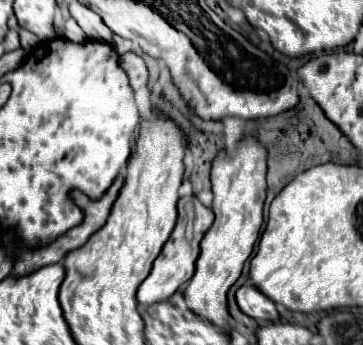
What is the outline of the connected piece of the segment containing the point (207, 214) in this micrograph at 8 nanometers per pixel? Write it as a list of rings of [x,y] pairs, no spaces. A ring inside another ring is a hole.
[[[194,195],[190,197],[182,197],[178,201],[178,221],[176,227],[170,235],[170,239],[166,241],[166,245],[162,247],[162,253],[158,255],[158,259],[152,265],[150,275],[142,281],[142,285],[138,287],[138,303],[142,305],[154,305],[160,301],[166,301],[172,293],[176,293],[176,289],[188,281],[188,277],[192,277],[192,269],[196,263],[196,257],[200,253],[200,241],[206,235],[206,231],[212,227],[214,223],[214,213],[210,209],[206,209]],[[186,205],[192,205],[192,217],[186,213]]]

